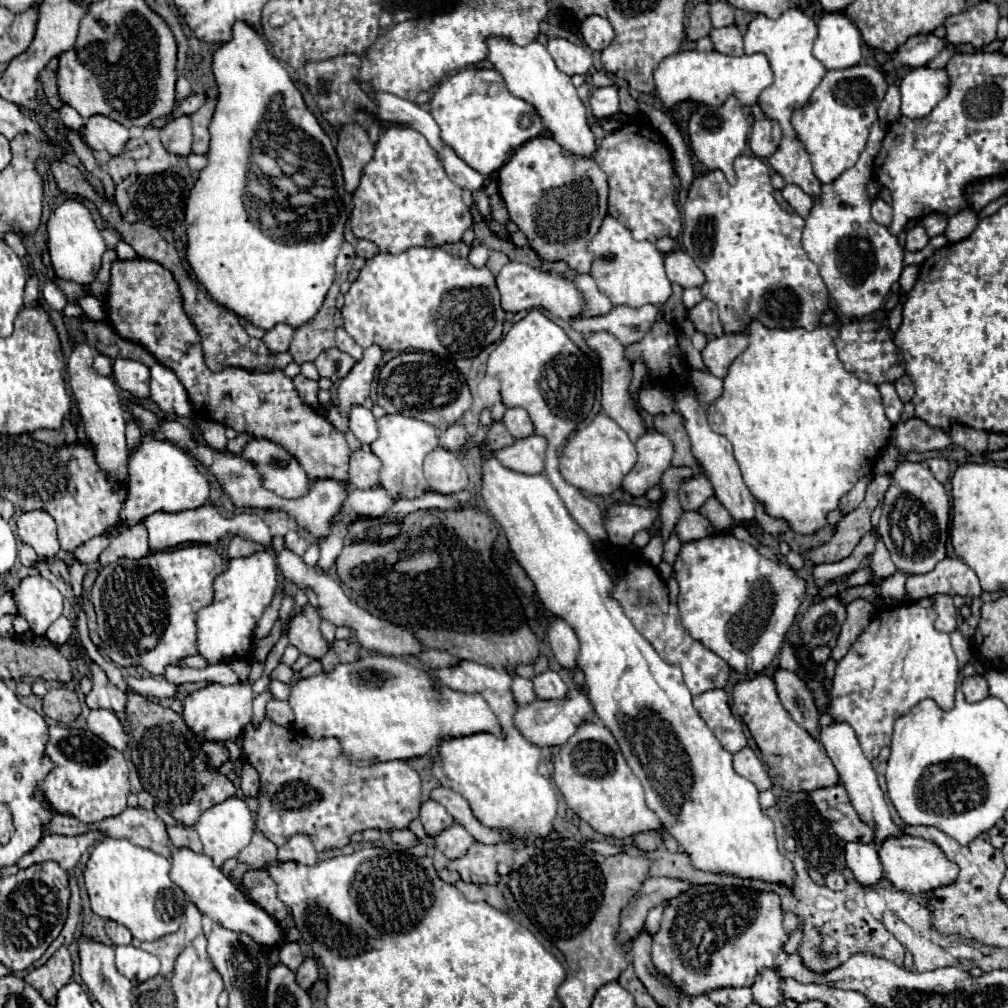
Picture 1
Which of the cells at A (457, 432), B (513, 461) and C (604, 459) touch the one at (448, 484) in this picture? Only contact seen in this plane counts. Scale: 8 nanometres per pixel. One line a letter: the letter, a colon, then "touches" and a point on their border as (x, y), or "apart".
A: touches (447, 448)
B: apart
C: apart

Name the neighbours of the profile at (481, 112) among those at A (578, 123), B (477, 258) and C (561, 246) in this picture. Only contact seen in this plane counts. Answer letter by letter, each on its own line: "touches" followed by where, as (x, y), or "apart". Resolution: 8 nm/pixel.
A: touches (520, 97)
B: apart
C: touches (515, 150)

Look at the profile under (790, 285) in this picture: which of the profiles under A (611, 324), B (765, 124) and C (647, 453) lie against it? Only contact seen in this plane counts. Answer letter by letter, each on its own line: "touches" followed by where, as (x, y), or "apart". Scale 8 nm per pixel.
A: apart
B: touches (756, 155)
C: apart

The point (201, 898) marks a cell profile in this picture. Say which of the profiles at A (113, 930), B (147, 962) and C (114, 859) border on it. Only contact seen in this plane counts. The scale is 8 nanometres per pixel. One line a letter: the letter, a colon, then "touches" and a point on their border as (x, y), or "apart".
A: apart
B: apart
C: touches (175, 882)

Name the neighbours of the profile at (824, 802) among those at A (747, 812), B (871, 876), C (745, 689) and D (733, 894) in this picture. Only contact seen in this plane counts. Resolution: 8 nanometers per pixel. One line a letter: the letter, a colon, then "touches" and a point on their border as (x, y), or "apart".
A: apart
B: touches (859, 842)
C: touches (823, 787)
D: apart

